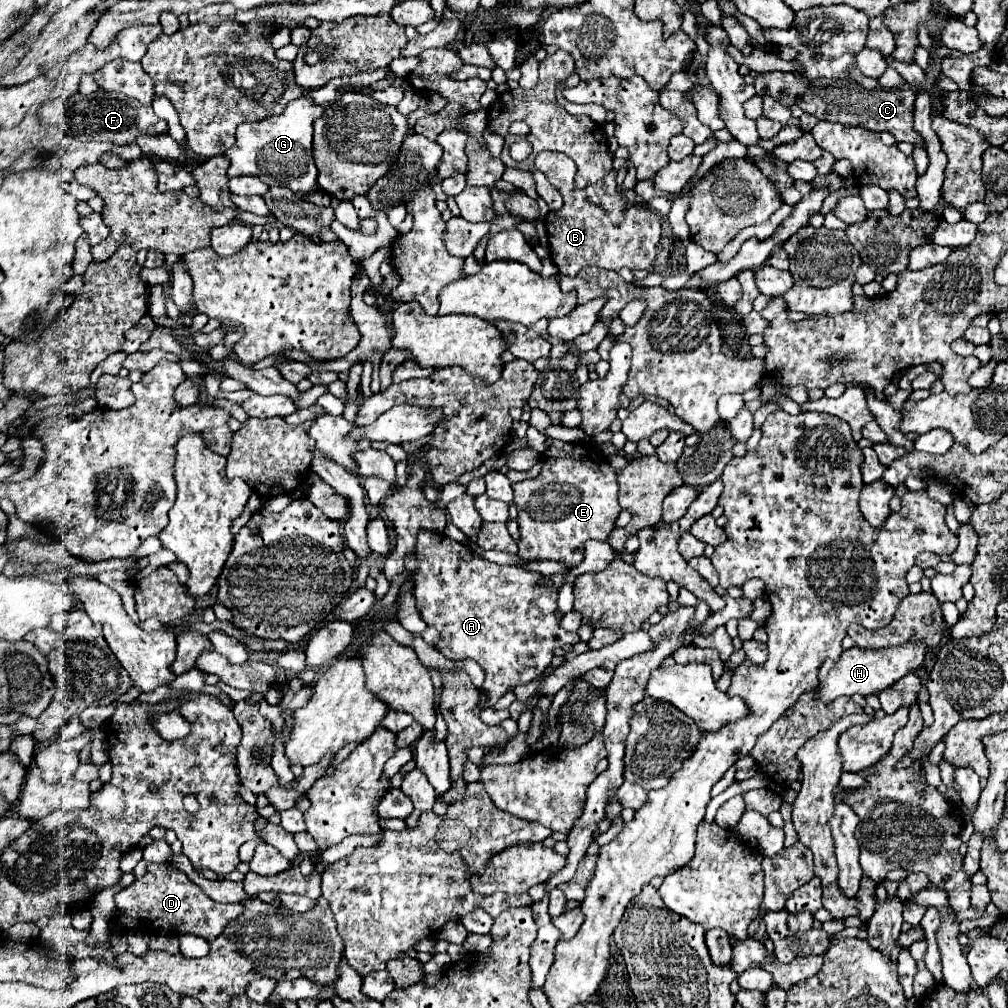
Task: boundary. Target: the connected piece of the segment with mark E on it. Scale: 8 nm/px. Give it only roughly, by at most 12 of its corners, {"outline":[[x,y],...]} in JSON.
{"outline":[[551,440],[511,484],[519,558],[583,562],[621,512],[593,444]]}

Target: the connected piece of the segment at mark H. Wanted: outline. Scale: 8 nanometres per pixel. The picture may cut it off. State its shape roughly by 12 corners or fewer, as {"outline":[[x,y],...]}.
{"outline":[[923,646],[845,650],[819,670],[819,696],[869,696],[925,658]]}

